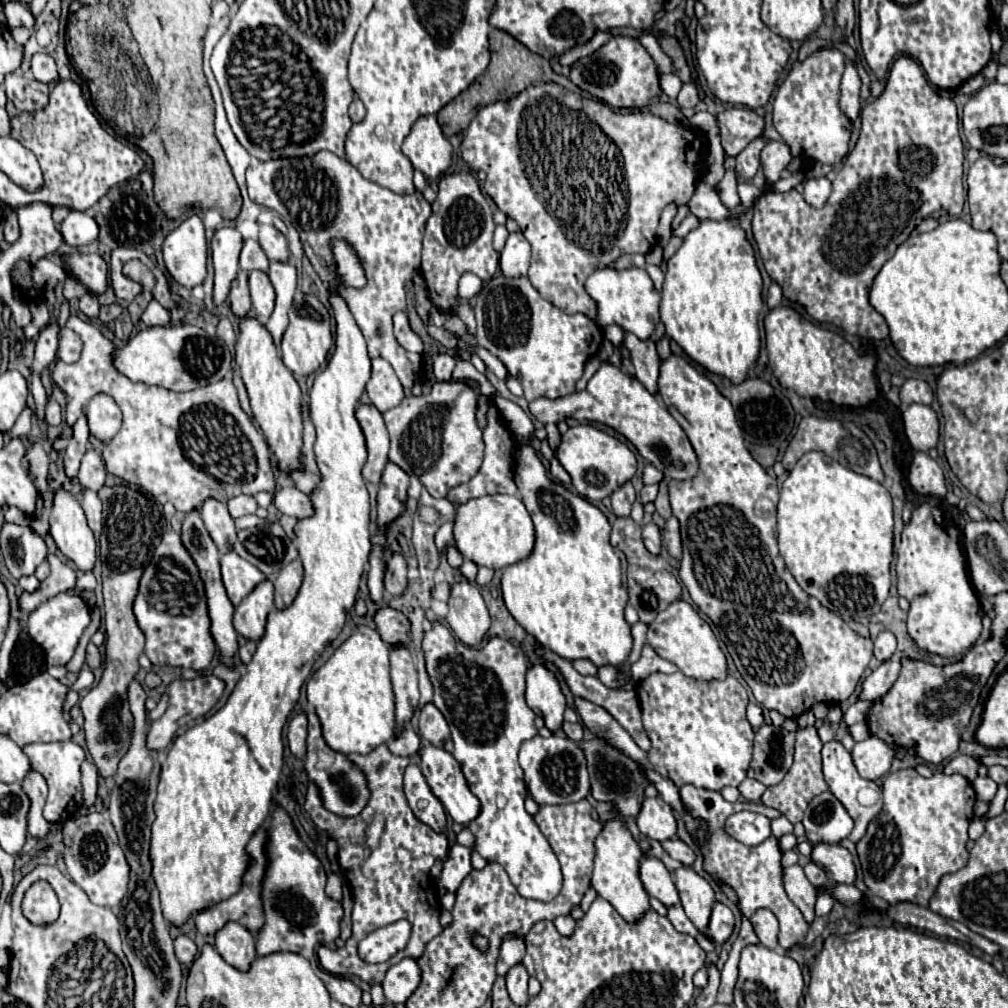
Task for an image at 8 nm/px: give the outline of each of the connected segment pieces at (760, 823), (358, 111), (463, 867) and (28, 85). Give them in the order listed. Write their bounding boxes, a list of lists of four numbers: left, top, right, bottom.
[[725,812,771,846],[349,96,365,123],[439,844,471,892],[5,74,49,112]]

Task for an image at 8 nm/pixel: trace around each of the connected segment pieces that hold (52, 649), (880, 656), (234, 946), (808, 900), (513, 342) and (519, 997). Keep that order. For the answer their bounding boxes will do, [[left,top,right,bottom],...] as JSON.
[[27,594,91,666],[875,630,897,662],[215,922,257,972],[783,864,817,924],[475,276,603,402],[505,964,529,1006]]

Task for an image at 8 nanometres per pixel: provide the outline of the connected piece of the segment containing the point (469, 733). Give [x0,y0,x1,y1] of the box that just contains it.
[423,622,561,902]

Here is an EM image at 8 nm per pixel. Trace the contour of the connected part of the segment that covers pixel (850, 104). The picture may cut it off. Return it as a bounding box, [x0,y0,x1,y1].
[841,62,861,122]

